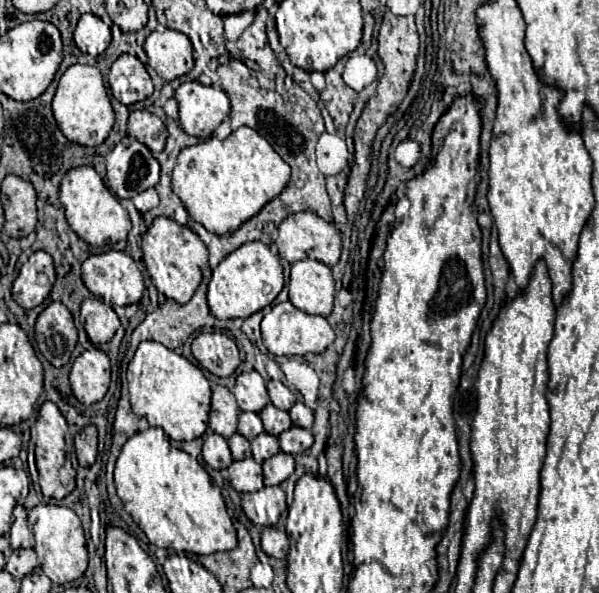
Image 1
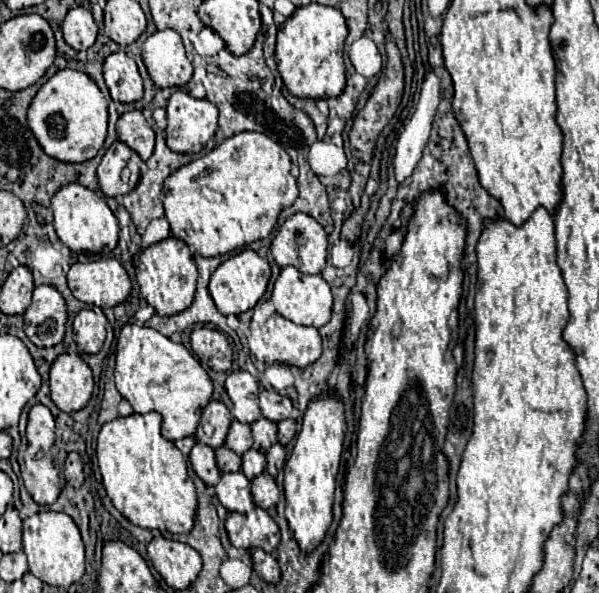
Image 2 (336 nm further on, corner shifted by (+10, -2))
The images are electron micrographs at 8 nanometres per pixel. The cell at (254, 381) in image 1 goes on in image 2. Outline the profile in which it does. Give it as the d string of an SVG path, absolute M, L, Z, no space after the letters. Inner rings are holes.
M244 370L230 372L226 378L226 392L234 404L232 414L242 424L252 424L262 416L258 408L258 380L252 374Z

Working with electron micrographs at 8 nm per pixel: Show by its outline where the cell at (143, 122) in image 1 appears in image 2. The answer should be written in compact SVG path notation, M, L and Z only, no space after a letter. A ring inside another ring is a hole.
M132 110L120 116L116 132L124 144L138 152L142 160L148 160L154 150L154 130L148 126L140 110Z

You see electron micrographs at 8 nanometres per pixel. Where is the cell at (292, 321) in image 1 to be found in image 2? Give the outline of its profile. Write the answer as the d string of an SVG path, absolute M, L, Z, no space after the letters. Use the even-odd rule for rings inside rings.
M264 301L255 308L250 322L250 338L248 338L250 353L258 362L264 364L288 364L304 368L316 362L322 354L322 340L316 328L298 326L286 318L282 318L274 309L271 301Z

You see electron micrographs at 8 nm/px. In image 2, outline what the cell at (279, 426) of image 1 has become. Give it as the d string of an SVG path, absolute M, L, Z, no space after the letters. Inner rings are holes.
M258 418L254 424L252 424L252 436L254 436L254 448L260 450L260 452L266 452L272 444L278 442L276 438L276 424L272 420L266 420L266 418Z

